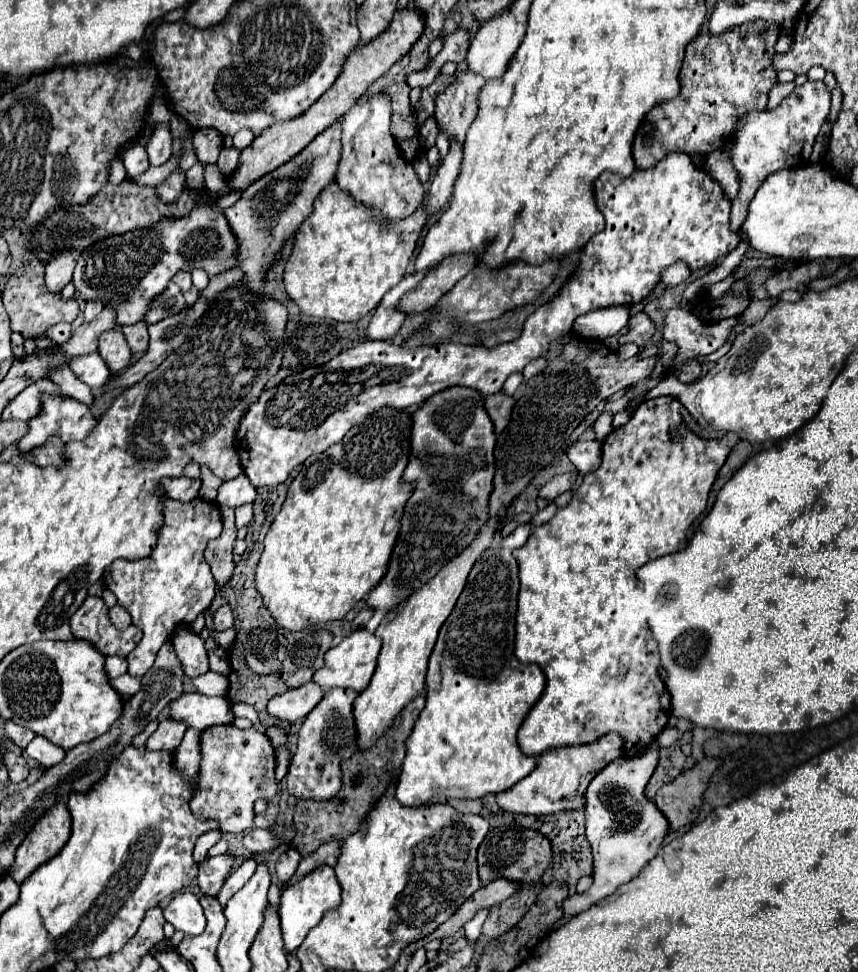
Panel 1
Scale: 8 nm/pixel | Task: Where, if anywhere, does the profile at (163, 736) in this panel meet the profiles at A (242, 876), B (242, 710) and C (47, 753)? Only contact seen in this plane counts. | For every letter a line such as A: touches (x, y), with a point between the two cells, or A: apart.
A: apart
B: apart
C: apart

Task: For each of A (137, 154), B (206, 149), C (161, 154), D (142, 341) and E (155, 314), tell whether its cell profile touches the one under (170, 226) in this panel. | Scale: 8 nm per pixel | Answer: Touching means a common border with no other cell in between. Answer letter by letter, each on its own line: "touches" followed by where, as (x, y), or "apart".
A: apart
B: apart
C: apart
D: touches (132, 324)
E: touches (155, 296)

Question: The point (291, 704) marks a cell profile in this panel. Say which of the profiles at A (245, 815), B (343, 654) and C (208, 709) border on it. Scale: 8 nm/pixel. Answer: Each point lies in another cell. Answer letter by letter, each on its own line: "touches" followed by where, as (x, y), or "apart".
A: apart
B: touches (318, 684)
C: apart

